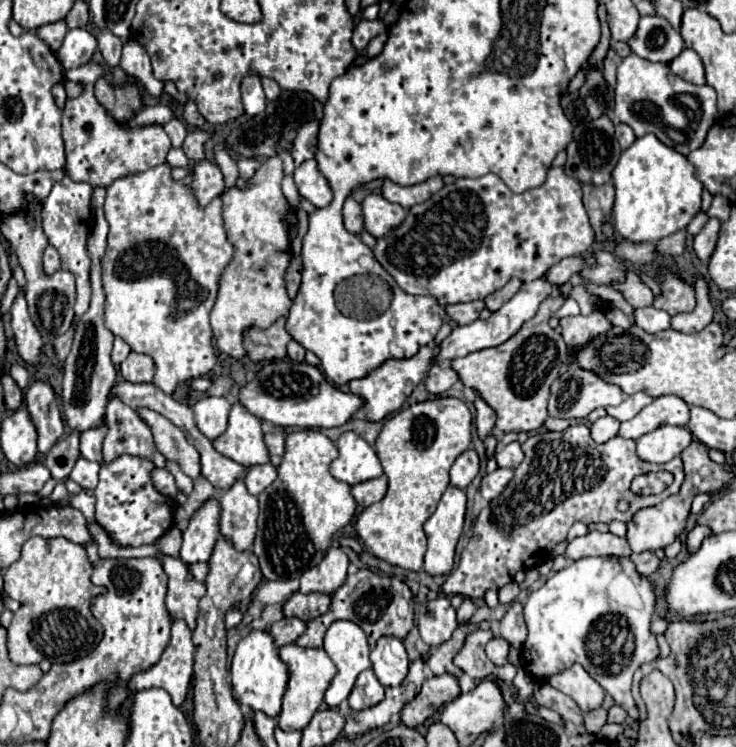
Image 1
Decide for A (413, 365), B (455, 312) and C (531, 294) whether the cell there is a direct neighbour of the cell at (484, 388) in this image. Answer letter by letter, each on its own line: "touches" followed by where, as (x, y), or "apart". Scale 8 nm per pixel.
A: apart
B: apart
C: touches (509, 337)

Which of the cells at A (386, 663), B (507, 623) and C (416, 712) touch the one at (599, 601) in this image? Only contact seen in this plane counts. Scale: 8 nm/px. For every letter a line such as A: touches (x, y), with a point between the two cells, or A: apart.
A: apart
B: touches (525, 624)
C: apart

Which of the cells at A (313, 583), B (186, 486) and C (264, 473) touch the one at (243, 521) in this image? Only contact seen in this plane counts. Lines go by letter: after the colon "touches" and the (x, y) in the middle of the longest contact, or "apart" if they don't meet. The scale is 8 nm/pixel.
A: apart
B: apart
C: touches (247, 488)

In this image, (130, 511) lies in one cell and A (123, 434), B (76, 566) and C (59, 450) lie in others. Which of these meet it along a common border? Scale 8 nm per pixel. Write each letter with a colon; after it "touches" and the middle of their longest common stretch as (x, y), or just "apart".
A: touches (123, 453)
B: apart
C: touches (78, 445)

